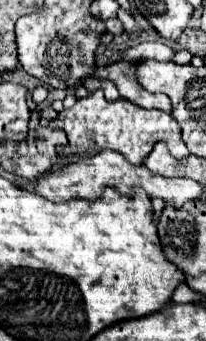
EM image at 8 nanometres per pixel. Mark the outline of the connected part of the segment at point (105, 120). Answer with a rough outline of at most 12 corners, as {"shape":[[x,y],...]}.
{"shape":[[100,89],[62,109],[54,125],[72,153],[112,149],[142,165],[158,141],[190,155],[160,109]]}

